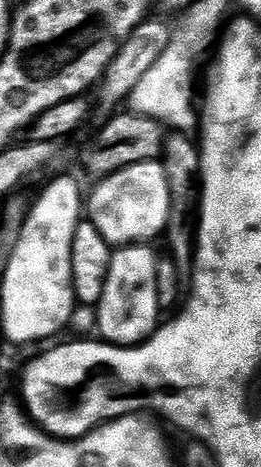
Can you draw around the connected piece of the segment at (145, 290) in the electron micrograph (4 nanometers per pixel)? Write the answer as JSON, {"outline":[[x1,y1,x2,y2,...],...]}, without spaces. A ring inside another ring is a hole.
{"outline":[[148,243,117,248,112,255,106,279,106,291,98,306,96,321,100,324,99,336,107,344,127,347,147,341,158,328,162,310,158,303,158,267,160,261,153,246]]}

